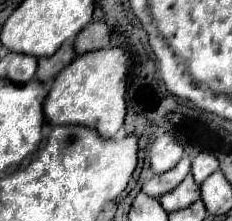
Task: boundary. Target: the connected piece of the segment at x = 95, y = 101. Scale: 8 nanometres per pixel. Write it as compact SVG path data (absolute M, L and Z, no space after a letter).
M103 48L83 56L77 56L57 78L53 80L45 102L43 114L49 126L77 124L87 126L109 140L123 126L127 112L125 104L125 76L127 76L127 56L121 48Z

